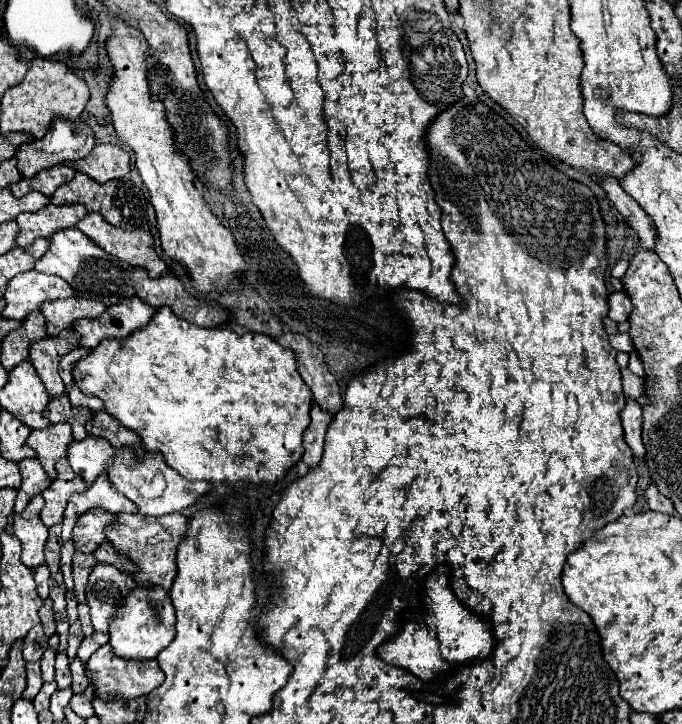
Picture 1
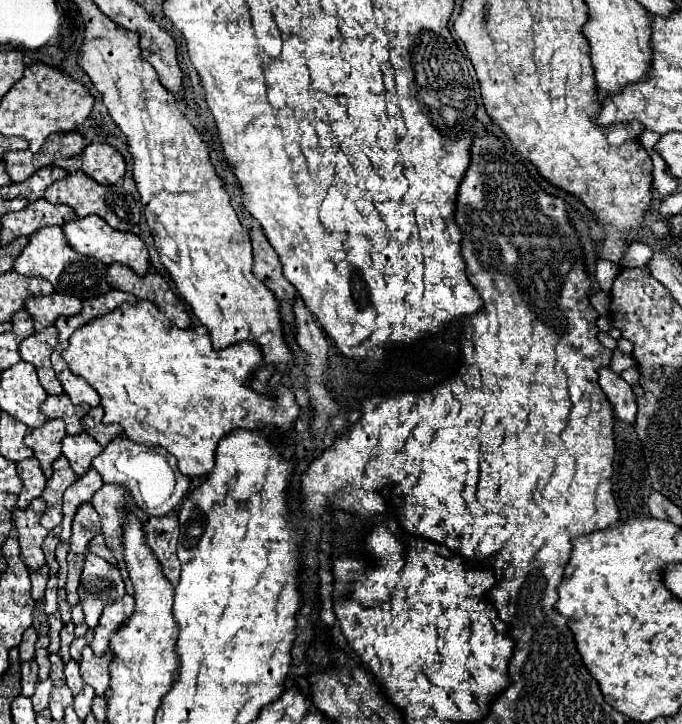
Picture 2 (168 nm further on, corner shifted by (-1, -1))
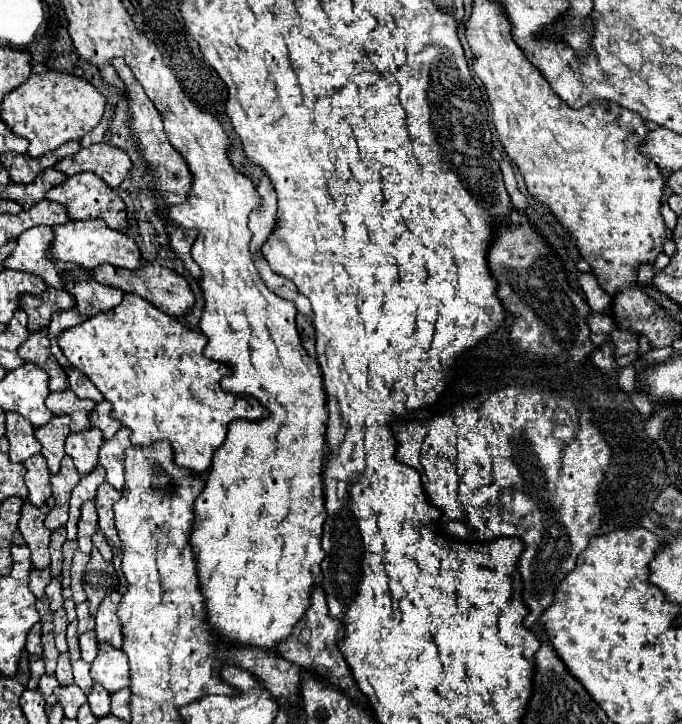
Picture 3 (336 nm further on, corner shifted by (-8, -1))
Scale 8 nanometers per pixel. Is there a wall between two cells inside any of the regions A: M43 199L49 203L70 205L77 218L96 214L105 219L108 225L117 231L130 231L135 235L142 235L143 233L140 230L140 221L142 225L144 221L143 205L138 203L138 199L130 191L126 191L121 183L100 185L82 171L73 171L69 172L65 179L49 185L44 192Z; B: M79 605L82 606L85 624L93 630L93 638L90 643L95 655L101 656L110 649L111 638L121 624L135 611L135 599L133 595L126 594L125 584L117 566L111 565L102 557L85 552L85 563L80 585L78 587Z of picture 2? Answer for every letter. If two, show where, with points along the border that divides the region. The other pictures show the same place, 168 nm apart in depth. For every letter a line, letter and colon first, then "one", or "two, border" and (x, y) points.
A: one
B: two, border (127, 594), (107, 603), (100, 610), (99, 619), (92, 629)

